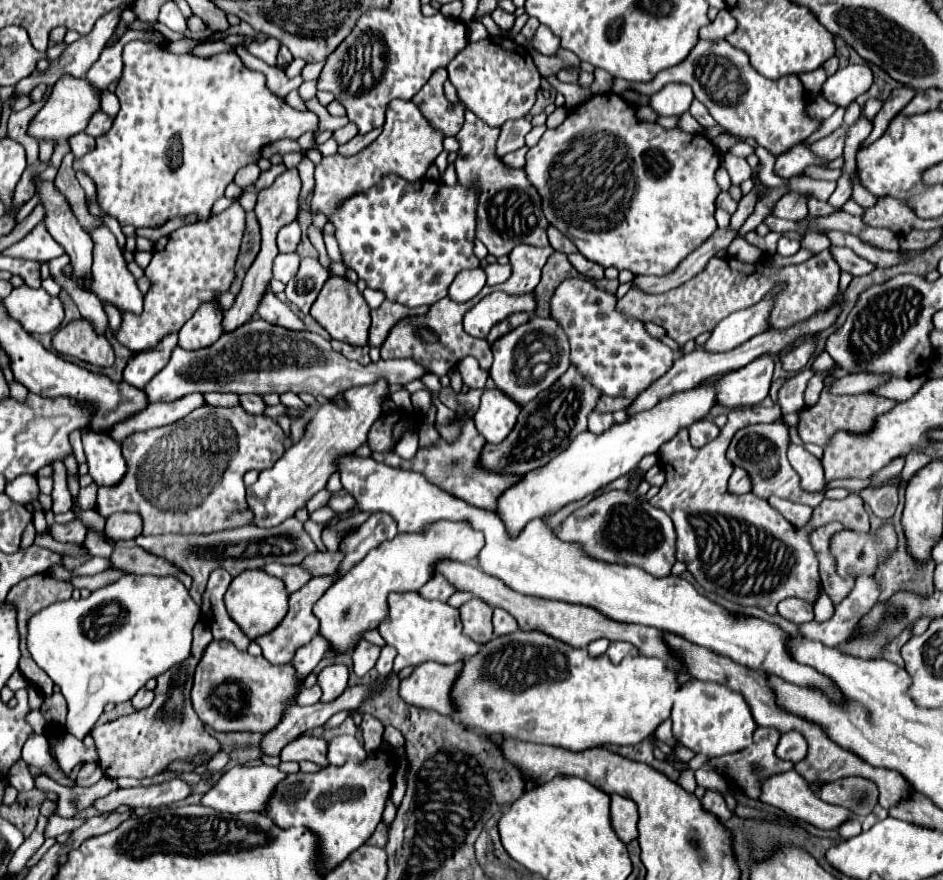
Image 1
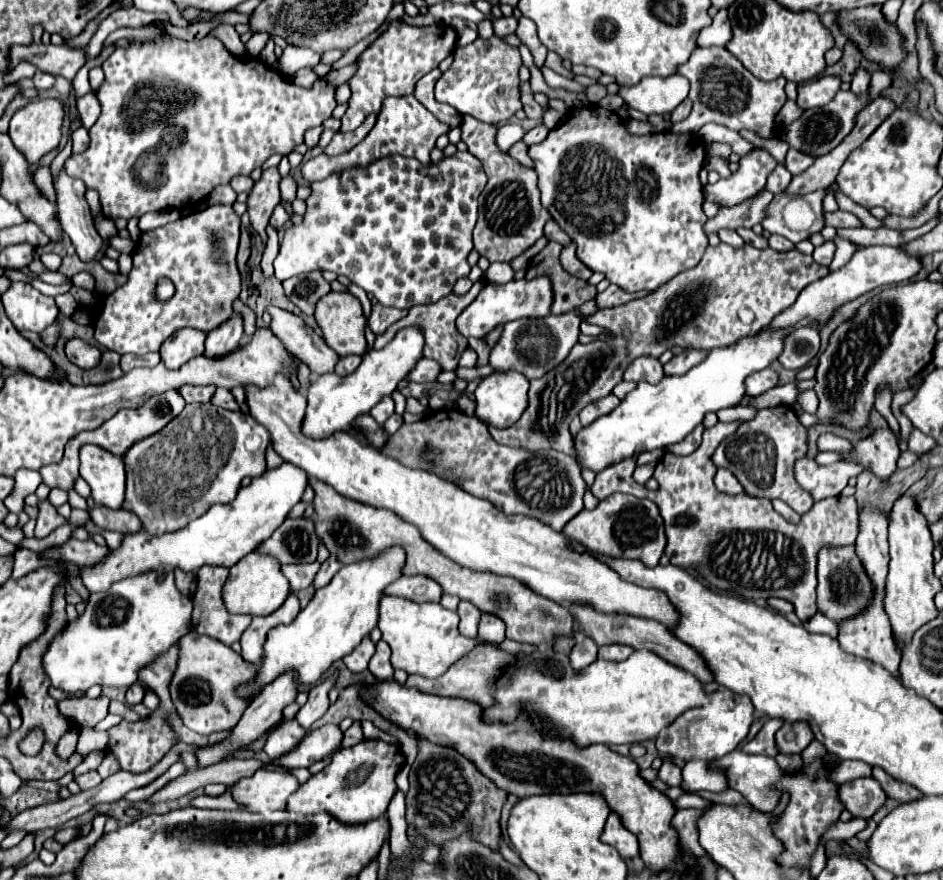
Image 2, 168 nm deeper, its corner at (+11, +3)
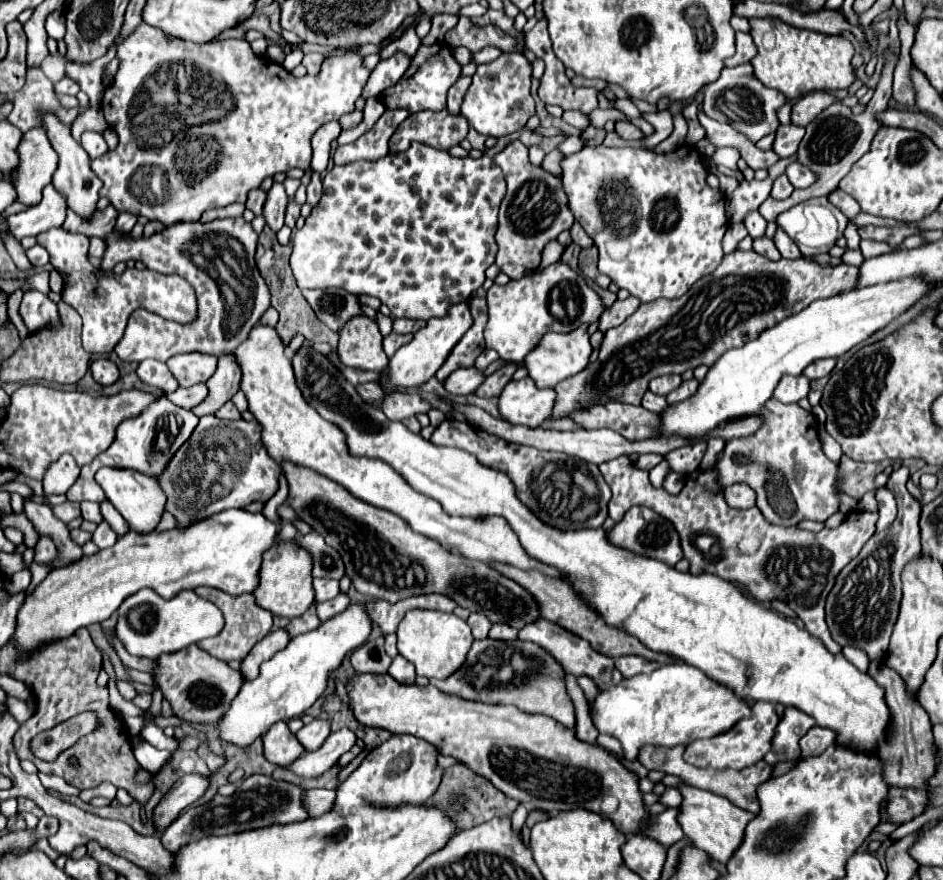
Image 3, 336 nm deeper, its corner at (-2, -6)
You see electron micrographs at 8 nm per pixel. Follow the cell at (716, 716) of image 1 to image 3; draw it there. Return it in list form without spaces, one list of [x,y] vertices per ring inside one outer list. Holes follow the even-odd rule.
[[[757,701],[751,705],[749,717],[741,719],[731,731],[721,733],[711,739],[699,739],[691,743],[685,751],[685,759],[697,767],[713,767],[713,769],[745,769],[753,763],[761,761],[765,753],[771,749],[771,739],[775,735],[779,717],[775,713],[775,705],[767,701]]]

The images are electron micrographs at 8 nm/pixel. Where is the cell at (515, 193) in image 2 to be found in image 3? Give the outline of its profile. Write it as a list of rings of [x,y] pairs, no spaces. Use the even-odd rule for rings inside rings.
[[[521,141],[509,143],[499,155],[495,155],[495,163],[503,169],[507,181],[507,193],[501,201],[499,211],[499,229],[495,233],[499,245],[495,263],[511,279],[521,279],[525,271],[533,271],[539,267],[541,251],[547,241],[557,239],[561,231],[571,229],[573,219],[569,201],[563,191],[561,177],[555,177],[545,169],[531,165],[529,149]]]

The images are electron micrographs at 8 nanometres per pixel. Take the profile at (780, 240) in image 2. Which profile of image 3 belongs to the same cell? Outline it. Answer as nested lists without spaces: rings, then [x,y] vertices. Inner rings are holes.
[[[777,227],[777,233],[775,233],[773,241],[775,241],[775,247],[779,249],[779,253],[785,259],[799,259],[801,257],[799,247],[793,243],[793,239],[789,239],[789,235],[785,235],[785,231],[781,231],[781,227]]]

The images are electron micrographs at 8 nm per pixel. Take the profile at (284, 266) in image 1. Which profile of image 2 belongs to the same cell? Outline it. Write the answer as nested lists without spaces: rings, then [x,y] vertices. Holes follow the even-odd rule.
[[[456,152],[450,158],[442,158],[440,164],[428,166],[412,158],[388,156],[366,168],[346,170],[312,182],[304,224],[286,230],[274,260],[274,276],[286,280],[310,270],[332,270],[364,288],[384,306],[412,308],[416,304],[432,304],[448,296],[454,282],[470,272],[466,258],[472,250],[472,228],[478,218],[478,196],[484,186],[486,174],[482,164],[470,152]]]

